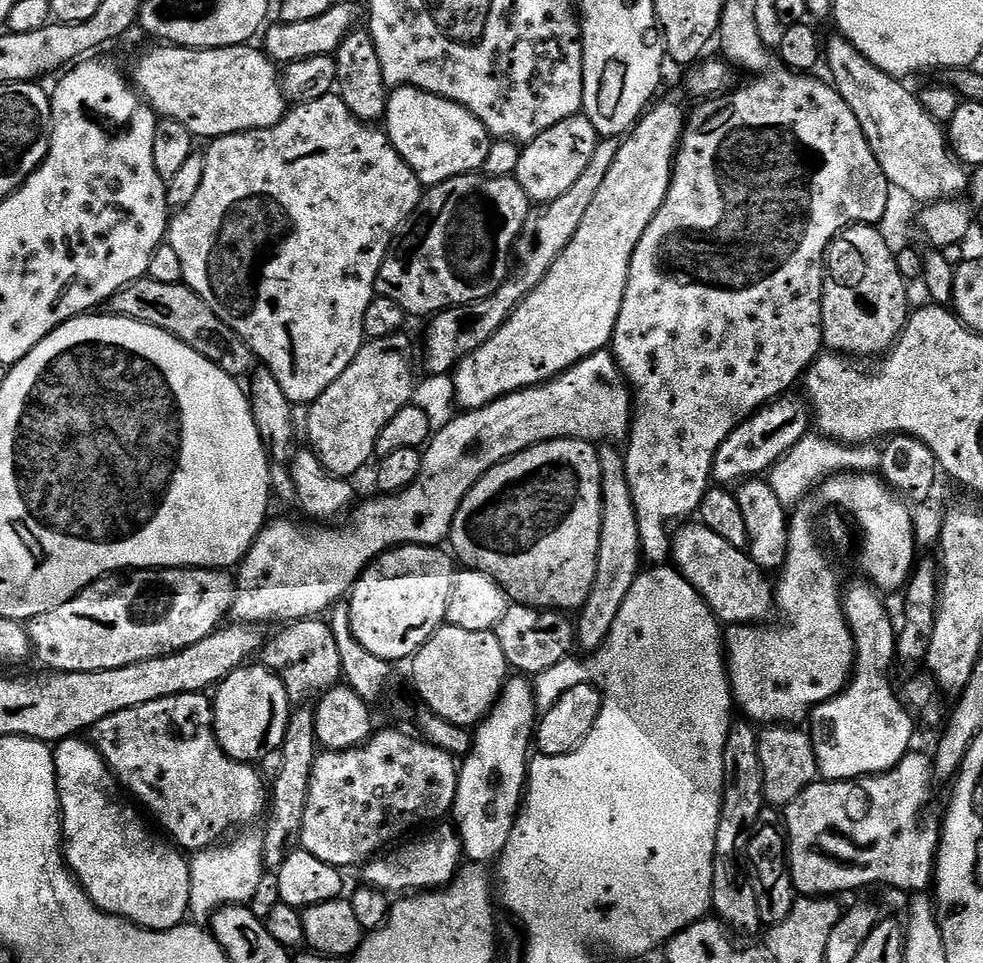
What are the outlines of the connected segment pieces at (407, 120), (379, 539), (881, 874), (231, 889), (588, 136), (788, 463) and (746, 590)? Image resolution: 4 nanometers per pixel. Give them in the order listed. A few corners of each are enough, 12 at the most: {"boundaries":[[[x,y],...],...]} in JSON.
{"boundaries":[[[417,88],[388,97],[386,135],[421,185],[483,169],[486,126]],[[611,351],[461,411],[418,478],[341,528],[265,523],[233,621],[319,617],[372,561],[440,546],[495,464],[548,440],[620,442]],[[934,760],[811,784],[782,812],[801,897],[933,887]],[[241,831],[191,857],[188,911],[251,905],[263,835]],[[566,118],[521,147],[514,179],[533,205],[562,198],[601,139]],[[803,436],[767,473],[795,506],[839,472],[879,473],[876,446]],[[705,524],[675,529],[670,560],[721,625],[764,624],[774,588]]]}

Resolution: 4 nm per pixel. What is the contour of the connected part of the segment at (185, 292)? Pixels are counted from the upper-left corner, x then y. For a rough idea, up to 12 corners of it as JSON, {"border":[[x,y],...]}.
{"border":[[136,280],[113,316],[166,330],[231,376],[257,367],[246,342],[183,282]]}

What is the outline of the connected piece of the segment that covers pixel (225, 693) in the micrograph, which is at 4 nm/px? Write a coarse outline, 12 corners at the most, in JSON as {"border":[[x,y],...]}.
{"border":[[256,662],[214,692],[227,756],[263,761],[282,747],[286,686]]}

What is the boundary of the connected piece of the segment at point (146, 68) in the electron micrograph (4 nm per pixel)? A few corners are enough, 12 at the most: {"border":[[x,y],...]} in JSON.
{"border":[[156,46],[130,80],[193,137],[286,115],[259,47]]}

